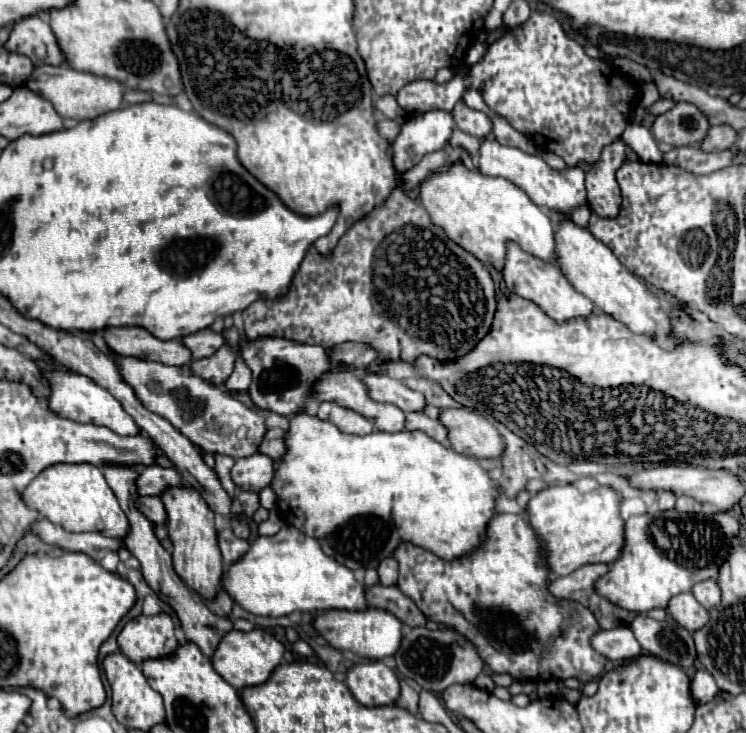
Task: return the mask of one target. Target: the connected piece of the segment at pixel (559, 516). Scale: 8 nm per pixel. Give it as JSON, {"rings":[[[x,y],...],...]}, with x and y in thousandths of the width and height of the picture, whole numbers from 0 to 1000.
{"rings":[[[747,660],[720,671],[706,690],[712,718],[739,748],[739,780],[760,786],[784,769],[822,769],[838,745],[838,707],[832,704],[832,677],[816,663],[800,663],[779,674],[768,660]]]}

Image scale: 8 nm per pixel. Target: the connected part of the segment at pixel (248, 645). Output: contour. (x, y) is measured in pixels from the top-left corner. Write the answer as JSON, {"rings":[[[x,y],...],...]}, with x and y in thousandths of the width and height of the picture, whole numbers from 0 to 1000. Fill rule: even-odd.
{"rings":[[[342,857],[336,862],[320,862],[320,859],[310,859],[294,879],[294,884],[288,887],[286,895],[286,911],[291,914],[294,922],[299,922],[299,928],[304,928],[312,939],[326,941],[331,936],[347,936],[353,930],[358,930],[358,925],[363,922],[363,917],[377,906],[379,900],[379,879],[363,868],[361,862]]]}

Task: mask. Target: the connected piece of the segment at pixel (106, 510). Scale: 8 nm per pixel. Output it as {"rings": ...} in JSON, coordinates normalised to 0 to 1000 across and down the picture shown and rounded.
{"rings":[[[74,633],[60,638],[31,671],[31,679],[58,707],[90,720],[90,726],[138,726],[141,731],[168,734],[176,723],[151,668],[127,633]]]}

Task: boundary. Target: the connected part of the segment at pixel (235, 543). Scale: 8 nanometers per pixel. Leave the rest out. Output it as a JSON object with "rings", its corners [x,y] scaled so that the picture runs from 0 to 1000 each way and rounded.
{"rings":[[[302,723],[302,726],[294,726],[294,748],[299,753],[299,769],[310,772],[331,756],[334,739],[318,734],[310,723]]]}

